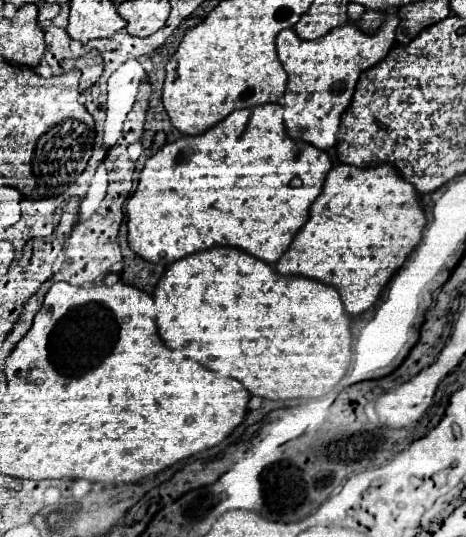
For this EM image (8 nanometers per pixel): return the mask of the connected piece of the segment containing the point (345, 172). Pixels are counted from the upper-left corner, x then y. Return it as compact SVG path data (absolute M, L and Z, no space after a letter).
M334 165L322 193L310 207L310 219L274 265L280 275L302 275L334 287L348 315L360 315L376 303L390 277L420 241L426 215L416 189L396 175L392 165L360 169Z

